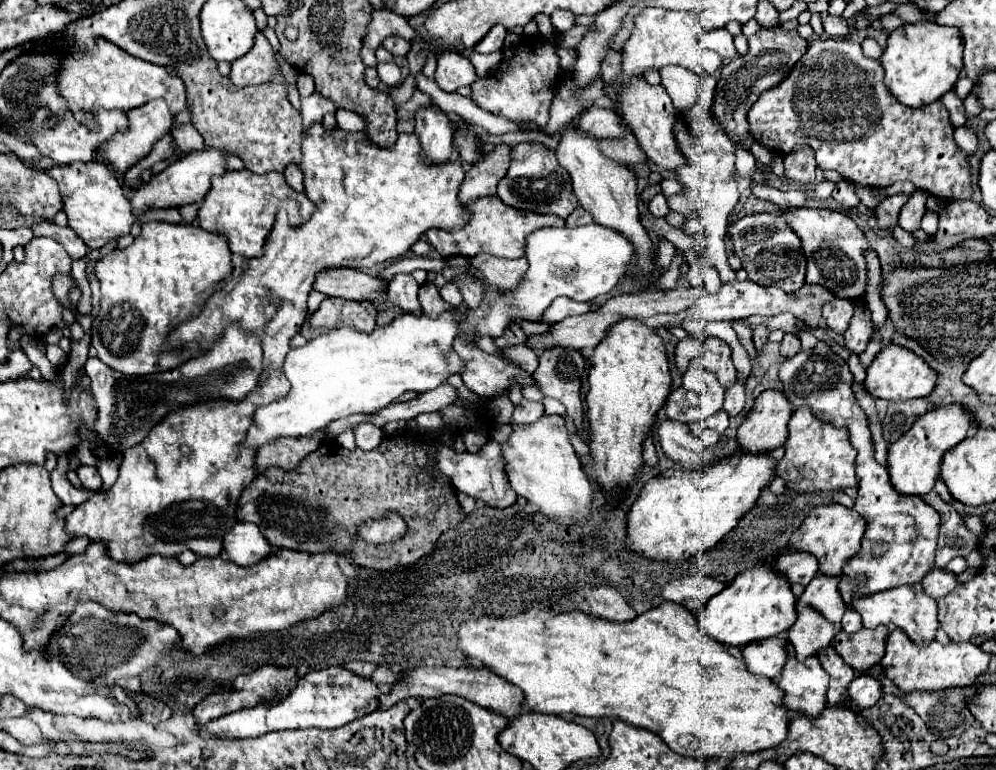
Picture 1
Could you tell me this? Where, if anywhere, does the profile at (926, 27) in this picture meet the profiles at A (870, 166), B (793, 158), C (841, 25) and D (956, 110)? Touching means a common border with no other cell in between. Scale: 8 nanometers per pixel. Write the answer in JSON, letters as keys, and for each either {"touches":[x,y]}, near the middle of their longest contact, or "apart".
{"A":{"touches":[894,96]},"B":"apart","C":"apart","D":{"touches":[944,94]}}

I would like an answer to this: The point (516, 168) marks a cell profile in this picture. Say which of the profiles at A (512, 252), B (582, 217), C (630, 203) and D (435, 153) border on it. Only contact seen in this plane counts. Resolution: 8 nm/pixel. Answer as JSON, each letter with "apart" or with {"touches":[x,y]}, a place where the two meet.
{"A":{"touches":[528,211]},"B":{"touches":[571,212]},"C":{"touches":[569,177]},"D":"apart"}

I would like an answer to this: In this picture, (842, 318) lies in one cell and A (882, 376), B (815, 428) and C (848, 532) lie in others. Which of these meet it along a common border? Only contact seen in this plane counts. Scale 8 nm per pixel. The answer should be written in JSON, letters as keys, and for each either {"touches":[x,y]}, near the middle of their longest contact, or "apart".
{"A":"apart","B":"apart","C":"apart"}

